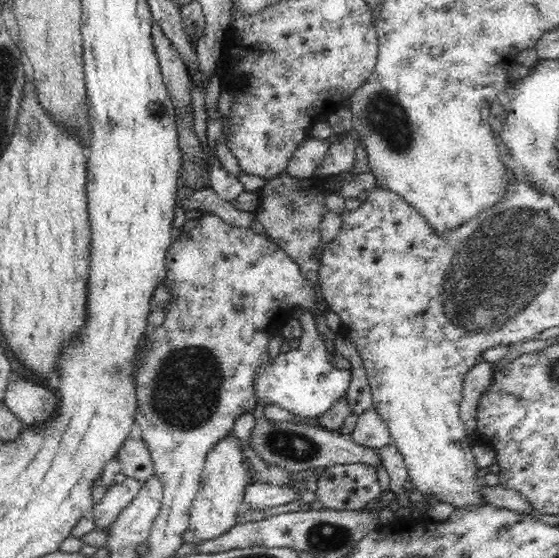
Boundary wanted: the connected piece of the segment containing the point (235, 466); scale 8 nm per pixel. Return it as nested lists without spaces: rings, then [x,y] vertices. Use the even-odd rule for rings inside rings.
[[[235,434],[225,435],[219,443],[211,447],[200,475],[199,489],[192,501],[188,529],[198,541],[211,541],[215,537],[225,535],[233,525],[238,513],[243,510],[243,493],[246,488],[246,465],[238,438]]]

